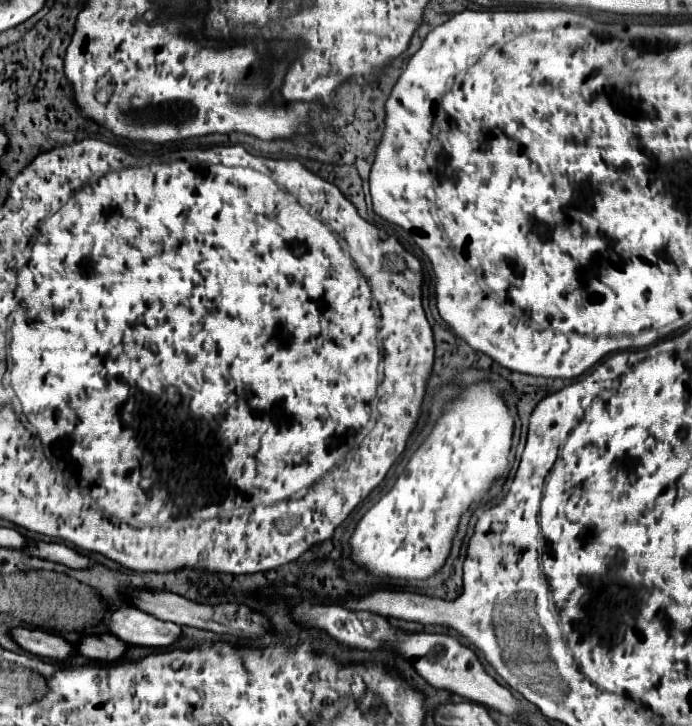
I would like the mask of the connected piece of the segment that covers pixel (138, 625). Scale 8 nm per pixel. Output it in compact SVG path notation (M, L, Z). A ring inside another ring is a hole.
M121 607L109 613L109 629L115 637L129 645L143 647L171 647L181 637L181 627L161 621L137 607Z

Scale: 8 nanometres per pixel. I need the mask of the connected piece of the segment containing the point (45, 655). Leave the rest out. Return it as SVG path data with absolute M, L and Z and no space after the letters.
M13 629L11 637L31 655L41 657L41 659L49 659L49 661L65 661L67 657L71 657L73 653L77 653L77 649L73 645L69 645L63 637L59 635L51 635L39 629Z

